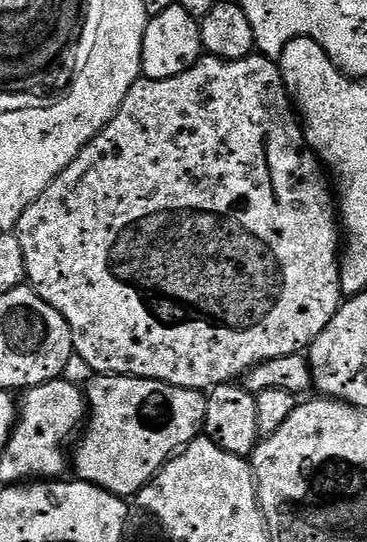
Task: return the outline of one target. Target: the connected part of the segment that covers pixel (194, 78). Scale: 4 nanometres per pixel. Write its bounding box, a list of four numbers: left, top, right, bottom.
[17,54,344,390]

